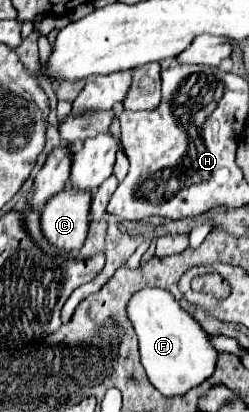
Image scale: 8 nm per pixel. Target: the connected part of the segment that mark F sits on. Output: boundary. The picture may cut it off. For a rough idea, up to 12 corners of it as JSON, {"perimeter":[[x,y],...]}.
{"perimeter":[[165,289],[127,303],[149,381],[183,395],[215,369],[207,333]]}

